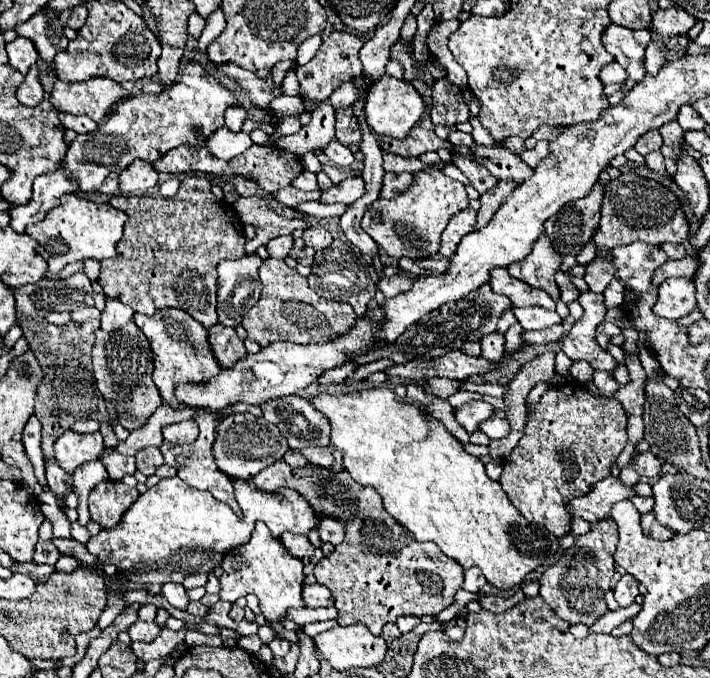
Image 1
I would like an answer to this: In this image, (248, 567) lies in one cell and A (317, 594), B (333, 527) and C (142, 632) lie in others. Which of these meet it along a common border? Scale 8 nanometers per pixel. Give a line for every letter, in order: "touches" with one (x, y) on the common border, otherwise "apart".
A: touches (302, 596)
B: apart
C: apart

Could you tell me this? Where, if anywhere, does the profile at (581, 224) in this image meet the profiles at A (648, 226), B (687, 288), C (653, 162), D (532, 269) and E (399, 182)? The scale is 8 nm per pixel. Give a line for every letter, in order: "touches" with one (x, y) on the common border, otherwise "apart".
A: touches (600, 211)
B: apart
C: apart
D: touches (552, 244)
E: apart

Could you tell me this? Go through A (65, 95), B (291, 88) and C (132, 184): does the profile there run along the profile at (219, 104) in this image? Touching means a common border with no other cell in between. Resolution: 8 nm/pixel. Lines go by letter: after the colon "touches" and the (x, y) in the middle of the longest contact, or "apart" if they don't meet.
A: touches (112, 108)
B: apart
C: touches (132, 161)

